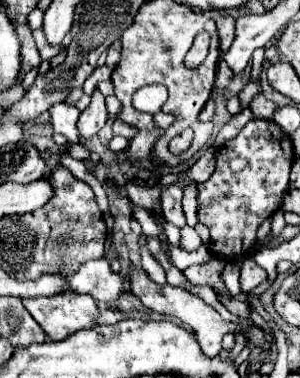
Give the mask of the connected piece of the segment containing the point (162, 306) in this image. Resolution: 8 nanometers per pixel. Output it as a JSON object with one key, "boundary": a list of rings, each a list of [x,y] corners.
{"boundary":[[[135,270],[135,272],[131,274],[131,292],[133,292],[147,308],[151,308],[151,310],[155,310],[155,312],[159,312],[159,314],[163,314],[163,316],[177,318],[177,320],[181,320],[183,324],[187,324],[187,326],[195,332],[195,338],[197,338],[197,342],[199,342],[199,346],[201,346],[201,350],[203,350],[205,356],[217,356],[217,354],[221,352],[221,340],[223,340],[223,336],[225,336],[225,334],[237,334],[237,332],[245,334],[245,338],[247,338],[247,348],[263,348],[263,350],[269,350],[269,348],[271,348],[269,342],[267,342],[267,338],[265,338],[263,328],[259,328],[259,326],[255,326],[255,324],[245,324],[245,326],[241,326],[241,324],[237,324],[237,322],[223,320],[221,314],[219,314],[213,306],[209,306],[207,302],[203,302],[199,296],[195,296],[195,294],[191,294],[191,292],[185,292],[185,290],[181,290],[181,288],[175,288],[175,286],[171,286],[171,284],[167,284],[167,286],[161,288],[161,286],[157,286],[155,282],[151,282],[143,270]]]}

